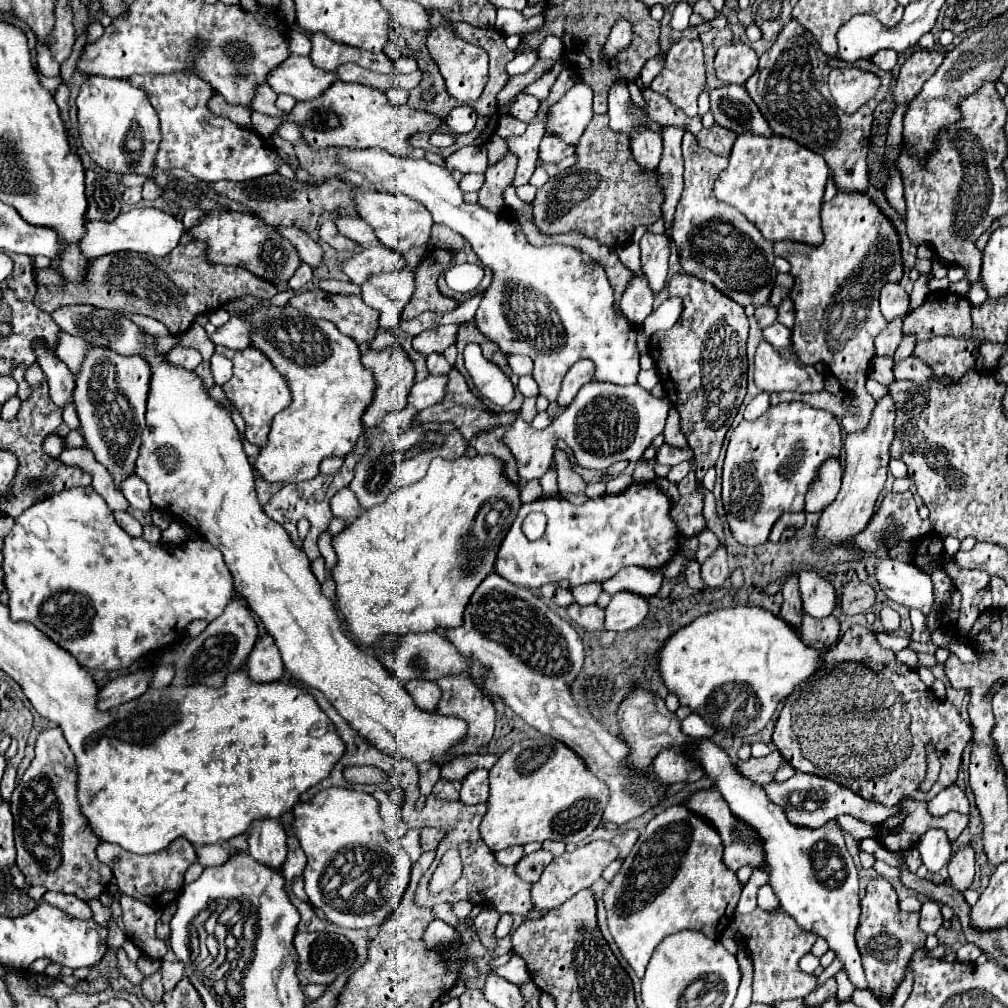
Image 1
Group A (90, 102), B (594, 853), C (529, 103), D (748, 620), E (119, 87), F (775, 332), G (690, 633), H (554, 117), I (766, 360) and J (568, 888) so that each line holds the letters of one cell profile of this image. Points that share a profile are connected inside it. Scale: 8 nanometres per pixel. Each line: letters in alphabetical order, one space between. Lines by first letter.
A E
B J
C
D G
F
H
I

